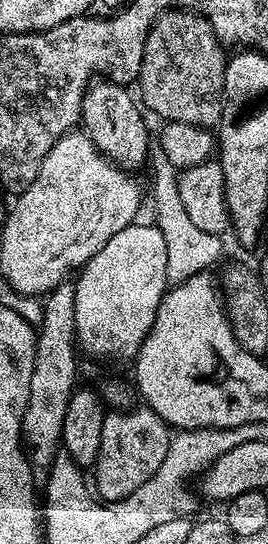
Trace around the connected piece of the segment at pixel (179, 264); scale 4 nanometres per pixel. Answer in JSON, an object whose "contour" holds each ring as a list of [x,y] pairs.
{"contour":[[[158,146],[152,147],[149,152],[150,159],[155,160],[155,177],[151,180],[149,196],[155,199],[155,217],[153,223],[161,230],[165,238],[165,274],[168,285],[174,286],[193,278],[199,272],[206,272],[219,260],[223,252],[223,240],[213,234],[205,234],[189,218],[185,205],[181,202],[181,193],[177,191],[179,172],[165,158],[165,150]]]}

